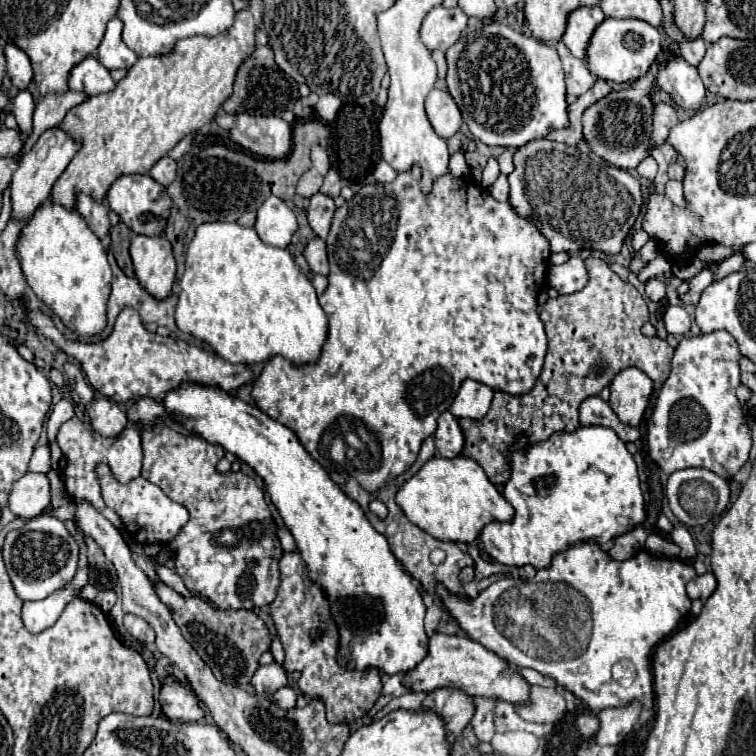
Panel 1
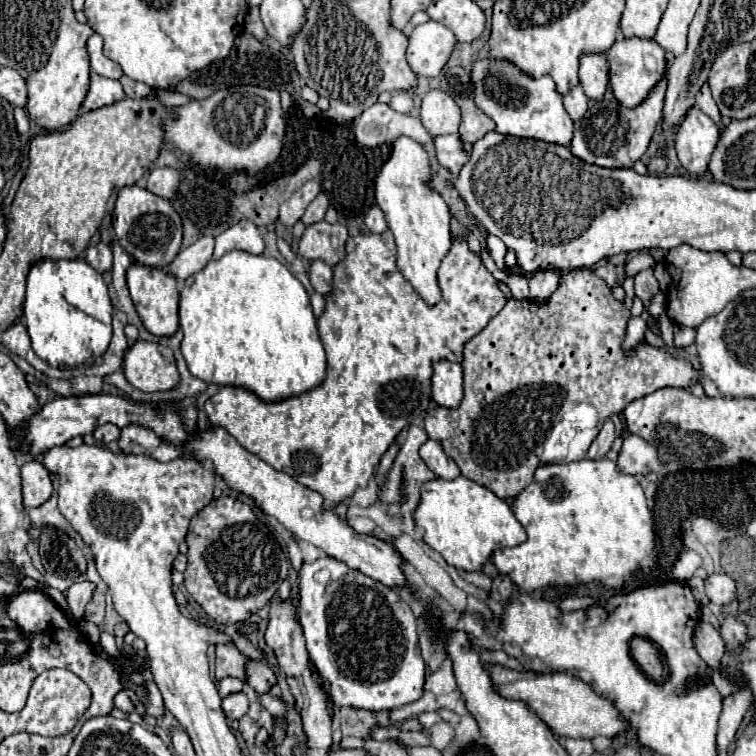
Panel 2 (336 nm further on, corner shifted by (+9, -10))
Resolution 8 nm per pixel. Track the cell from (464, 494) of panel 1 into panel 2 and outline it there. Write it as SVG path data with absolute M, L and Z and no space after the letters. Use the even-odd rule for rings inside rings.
M465 476L425 482L421 488L421 504L415 512L415 524L423 528L425 544L439 552L447 564L467 572L481 570L497 548L517 546L527 540L527 532L513 516L511 506Z

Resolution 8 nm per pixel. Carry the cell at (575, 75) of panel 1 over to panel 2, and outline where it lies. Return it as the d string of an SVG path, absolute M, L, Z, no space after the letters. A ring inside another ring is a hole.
M581 86L573 88L567 96L563 96L563 102L565 102L567 114L569 114L573 120L583 118L583 114L587 112L587 96L585 96L585 92L583 92Z

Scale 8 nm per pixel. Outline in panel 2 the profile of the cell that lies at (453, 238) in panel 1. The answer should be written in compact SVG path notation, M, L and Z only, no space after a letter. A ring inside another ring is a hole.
M387 230L383 232L381 236L373 236L373 234L359 234L355 238L349 238L349 244L347 244L347 256L341 264L337 264L337 268L333 270L335 278L333 278L333 290L331 294L327 296L327 306L325 306L325 312L323 316L317 320L319 322L319 336L321 336L321 342L325 342L325 352L327 352L327 378L325 382L311 390L311 392L305 392L297 398L289 398L289 400L283 400L283 402L273 402L273 404L265 404L261 402L253 392L249 390L243 390L243 388L233 388L233 386L223 386L219 388L207 402L205 402L205 412L207 412L207 418L211 422L211 426L215 428L225 428L231 436L237 438L237 442L247 448L249 452L257 454L261 460L265 460L267 464L271 464L275 470L281 470L281 472L287 472L289 476L293 476L299 484L307 486L309 490L315 490L323 496L323 508L329 510L329 508L335 508L339 502L343 502L345 498L349 498L355 490L359 488L365 488L367 482L373 478L373 472L383 456L383 452L389 448L389 444L393 444L393 440L397 438L397 434L407 428L409 424L413 424L415 418L423 416L429 408L429 402L431 402L431 374L433 374L433 360L457 360L461 362L461 348L465 346L465 340L471 340L473 336L477 336L477 332L481 332L487 322L505 306L507 302L507 296L495 286L495 278L493 274L483 266L481 258L475 256L469 248L467 248L467 242L461 240L461 238L455 238L453 242L453 248L449 250L449 256L445 256L443 264L441 264L441 290L443 290L443 302L429 308L419 296L417 292L413 292L413 286L401 276L401 272L397 270L397 266L393 264L393 234Z

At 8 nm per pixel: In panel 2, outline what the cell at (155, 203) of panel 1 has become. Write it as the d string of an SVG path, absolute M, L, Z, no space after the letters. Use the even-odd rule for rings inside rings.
M125 186L119 190L119 198L113 210L113 228L121 248L139 264L167 268L181 248L183 224L169 200L155 196L139 186Z

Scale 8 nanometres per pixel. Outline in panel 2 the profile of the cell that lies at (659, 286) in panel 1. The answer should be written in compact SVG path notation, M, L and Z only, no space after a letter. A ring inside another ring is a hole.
M659 292L657 296L653 296L653 300L651 300L651 304L647 306L647 314L649 316L653 316L653 318L659 318L663 312L665 312L665 294L663 292Z

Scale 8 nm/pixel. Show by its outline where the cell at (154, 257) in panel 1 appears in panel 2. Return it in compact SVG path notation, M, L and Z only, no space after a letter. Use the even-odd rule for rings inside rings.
M133 264L127 272L127 284L131 298L135 302L135 308L141 316L143 326L153 334L153 336L173 336L179 328L179 292L177 292L177 280L169 276L167 272L159 268L149 268L143 264Z

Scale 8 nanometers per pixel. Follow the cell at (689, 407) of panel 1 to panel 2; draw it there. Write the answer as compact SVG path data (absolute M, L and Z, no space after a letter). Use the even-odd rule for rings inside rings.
M629 434L623 440L621 452L617 456L617 468L625 474L651 474L663 468L663 464L657 460L657 452L651 444L645 444L645 440L641 440L639 436Z

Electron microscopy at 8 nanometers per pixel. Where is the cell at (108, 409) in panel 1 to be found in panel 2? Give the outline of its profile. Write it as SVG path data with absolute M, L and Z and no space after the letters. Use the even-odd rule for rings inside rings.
M103 424L103 426L99 426L95 432L93 432L93 436L95 436L95 440L101 440L101 442L115 442L117 438L119 438L119 434L121 434L121 428L117 428L115 424Z

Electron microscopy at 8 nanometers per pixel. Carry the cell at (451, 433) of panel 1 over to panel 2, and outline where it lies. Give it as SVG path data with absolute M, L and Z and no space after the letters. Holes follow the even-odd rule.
M427 440L427 442L421 446L419 454L421 454L421 458L425 460L425 464L429 466L429 470L431 470L435 476L443 478L443 480L453 480L453 478L457 478L457 476L461 474L459 466L443 452L441 444L437 444L435 440Z

